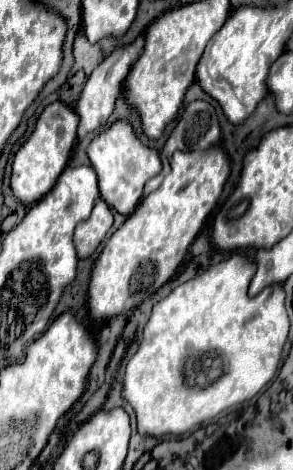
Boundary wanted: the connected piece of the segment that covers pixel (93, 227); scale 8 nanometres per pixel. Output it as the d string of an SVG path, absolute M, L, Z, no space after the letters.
M98 200L94 204L90 218L86 218L76 226L74 246L78 258L88 258L98 248L98 244L102 242L102 238L108 234L110 228L112 228L112 210L104 200Z

